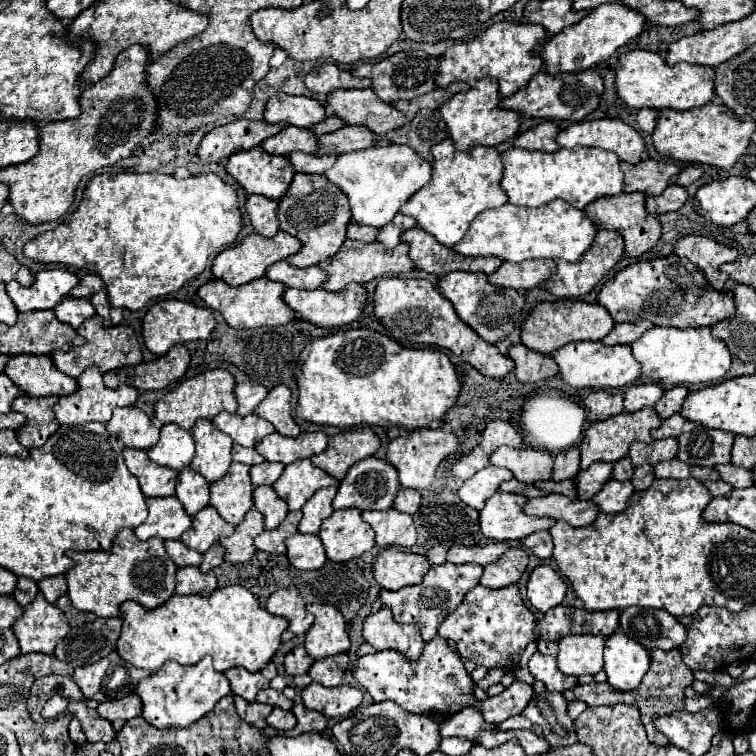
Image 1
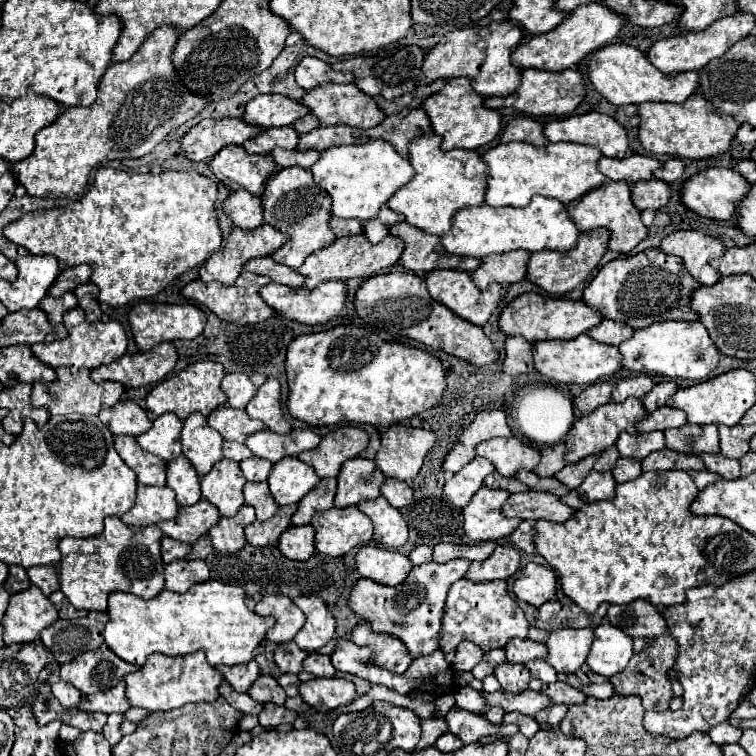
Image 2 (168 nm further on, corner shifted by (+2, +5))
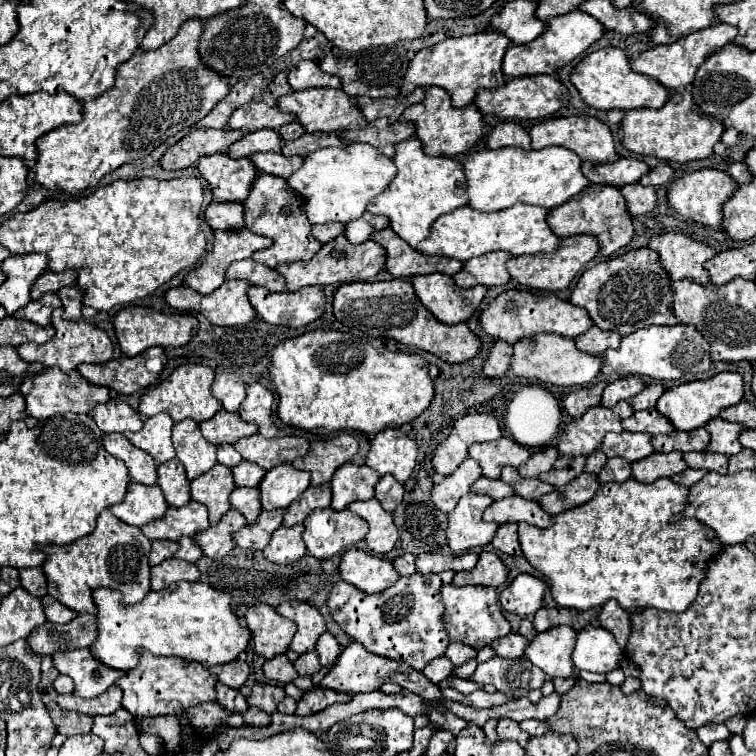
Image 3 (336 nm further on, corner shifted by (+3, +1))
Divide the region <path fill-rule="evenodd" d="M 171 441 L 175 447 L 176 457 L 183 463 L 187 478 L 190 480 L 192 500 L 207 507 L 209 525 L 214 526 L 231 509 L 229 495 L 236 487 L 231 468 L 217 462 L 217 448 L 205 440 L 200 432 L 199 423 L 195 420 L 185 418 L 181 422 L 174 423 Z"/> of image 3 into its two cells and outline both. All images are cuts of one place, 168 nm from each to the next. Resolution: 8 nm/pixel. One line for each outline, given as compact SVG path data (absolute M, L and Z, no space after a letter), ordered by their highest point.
M185 418L174 423L171 441L176 457L183 463L187 478L192 481L211 470L217 462L217 448L205 440L199 429L199 423Z
M221 463L190 481L191 498L207 507L210 526L217 524L231 509L229 495L235 487L231 468Z

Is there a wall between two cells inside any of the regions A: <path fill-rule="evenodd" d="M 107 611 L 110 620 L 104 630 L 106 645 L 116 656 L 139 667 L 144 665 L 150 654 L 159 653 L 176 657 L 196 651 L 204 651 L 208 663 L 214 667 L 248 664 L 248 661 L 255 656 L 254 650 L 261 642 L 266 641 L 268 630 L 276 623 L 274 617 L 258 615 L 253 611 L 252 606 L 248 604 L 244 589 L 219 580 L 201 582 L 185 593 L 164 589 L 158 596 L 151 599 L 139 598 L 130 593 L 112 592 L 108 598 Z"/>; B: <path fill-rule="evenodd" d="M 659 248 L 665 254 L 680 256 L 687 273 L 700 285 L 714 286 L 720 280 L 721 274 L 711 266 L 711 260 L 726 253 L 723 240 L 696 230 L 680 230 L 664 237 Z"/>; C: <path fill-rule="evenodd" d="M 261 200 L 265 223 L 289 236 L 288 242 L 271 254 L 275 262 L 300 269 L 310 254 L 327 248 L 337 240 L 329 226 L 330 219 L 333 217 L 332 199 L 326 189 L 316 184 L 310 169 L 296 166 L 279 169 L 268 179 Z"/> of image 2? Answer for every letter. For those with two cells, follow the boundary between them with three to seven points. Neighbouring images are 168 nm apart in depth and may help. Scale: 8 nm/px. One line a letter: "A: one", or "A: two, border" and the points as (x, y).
A: one
B: one
C: one

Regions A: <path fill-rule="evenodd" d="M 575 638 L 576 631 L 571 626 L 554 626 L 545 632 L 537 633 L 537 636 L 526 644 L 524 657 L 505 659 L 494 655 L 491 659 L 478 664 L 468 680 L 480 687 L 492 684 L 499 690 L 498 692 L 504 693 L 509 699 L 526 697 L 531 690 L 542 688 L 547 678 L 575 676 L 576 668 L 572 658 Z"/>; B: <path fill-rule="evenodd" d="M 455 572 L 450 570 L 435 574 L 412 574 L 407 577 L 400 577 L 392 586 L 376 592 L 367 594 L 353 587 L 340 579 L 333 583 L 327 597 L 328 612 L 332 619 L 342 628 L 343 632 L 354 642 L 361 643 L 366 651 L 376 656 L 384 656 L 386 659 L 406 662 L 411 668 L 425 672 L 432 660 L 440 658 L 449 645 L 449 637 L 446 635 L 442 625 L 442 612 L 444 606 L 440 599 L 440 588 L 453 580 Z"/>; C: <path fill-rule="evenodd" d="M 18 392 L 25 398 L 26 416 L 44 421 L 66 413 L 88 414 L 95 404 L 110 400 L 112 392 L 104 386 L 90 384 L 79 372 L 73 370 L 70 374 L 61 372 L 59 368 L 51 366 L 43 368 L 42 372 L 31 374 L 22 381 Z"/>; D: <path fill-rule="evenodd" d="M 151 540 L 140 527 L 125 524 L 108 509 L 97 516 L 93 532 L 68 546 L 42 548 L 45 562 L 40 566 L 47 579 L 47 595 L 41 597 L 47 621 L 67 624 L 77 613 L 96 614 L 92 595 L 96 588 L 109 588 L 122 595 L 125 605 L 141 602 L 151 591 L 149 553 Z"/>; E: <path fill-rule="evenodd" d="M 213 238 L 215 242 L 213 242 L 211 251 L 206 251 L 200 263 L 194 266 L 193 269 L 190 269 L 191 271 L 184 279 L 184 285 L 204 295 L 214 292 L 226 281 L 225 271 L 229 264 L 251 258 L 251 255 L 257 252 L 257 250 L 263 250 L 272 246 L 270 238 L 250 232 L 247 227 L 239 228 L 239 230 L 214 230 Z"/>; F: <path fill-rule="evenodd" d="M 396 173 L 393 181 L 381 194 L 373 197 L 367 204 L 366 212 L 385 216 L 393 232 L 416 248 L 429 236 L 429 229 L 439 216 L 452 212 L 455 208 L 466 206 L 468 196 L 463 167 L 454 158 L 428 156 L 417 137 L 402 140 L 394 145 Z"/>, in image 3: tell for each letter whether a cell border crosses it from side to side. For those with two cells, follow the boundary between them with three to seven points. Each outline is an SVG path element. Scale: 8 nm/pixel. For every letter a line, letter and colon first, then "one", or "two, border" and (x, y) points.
A: two, border (524, 657), (526, 656), (547, 677)
B: one
C: one
D: two, border (47, 595), (70, 607), (76, 613)
E: one
F: one

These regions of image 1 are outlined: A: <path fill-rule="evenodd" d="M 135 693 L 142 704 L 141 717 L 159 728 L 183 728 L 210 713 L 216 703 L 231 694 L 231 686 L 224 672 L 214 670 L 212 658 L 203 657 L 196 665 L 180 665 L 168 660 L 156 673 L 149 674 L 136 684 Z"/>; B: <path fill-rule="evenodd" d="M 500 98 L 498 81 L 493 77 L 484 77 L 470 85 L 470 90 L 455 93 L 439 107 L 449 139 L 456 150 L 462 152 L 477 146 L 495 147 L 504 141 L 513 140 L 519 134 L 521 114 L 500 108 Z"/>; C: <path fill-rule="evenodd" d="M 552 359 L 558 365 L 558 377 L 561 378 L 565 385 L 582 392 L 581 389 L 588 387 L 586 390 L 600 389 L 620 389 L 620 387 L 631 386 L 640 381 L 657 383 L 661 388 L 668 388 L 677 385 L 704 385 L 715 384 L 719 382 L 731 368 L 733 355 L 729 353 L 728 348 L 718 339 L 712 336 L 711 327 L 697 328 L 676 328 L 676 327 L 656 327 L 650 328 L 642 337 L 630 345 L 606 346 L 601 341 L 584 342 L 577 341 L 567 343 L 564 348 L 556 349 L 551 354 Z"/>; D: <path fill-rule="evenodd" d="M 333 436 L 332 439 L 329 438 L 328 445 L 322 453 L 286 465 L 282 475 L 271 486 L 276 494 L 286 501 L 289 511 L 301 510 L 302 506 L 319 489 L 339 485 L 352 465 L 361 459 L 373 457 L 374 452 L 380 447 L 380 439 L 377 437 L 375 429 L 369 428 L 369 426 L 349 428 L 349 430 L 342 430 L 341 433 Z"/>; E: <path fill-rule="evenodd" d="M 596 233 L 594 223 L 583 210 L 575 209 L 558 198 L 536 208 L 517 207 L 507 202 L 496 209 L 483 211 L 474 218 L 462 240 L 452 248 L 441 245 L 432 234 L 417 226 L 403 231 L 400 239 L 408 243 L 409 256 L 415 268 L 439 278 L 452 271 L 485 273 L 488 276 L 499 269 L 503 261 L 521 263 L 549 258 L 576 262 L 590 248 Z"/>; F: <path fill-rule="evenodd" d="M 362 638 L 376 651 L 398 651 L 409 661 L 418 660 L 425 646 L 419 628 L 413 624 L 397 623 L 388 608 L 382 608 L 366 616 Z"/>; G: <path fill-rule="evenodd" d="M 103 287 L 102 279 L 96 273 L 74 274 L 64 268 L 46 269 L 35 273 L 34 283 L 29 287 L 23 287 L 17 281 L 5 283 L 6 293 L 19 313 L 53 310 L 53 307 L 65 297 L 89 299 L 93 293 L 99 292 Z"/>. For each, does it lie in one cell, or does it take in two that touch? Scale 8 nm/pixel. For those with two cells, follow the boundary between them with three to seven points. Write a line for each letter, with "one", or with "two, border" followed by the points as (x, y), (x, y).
A: one
B: one
C: two, border (630, 345), (633, 357), (640, 366), (641, 378)
D: two, border (310, 458), (309, 460), (313, 464), (325, 470), (339, 481)
E: two, border (450, 248), (460, 254), (469, 256), (497, 256), (502, 261)
F: one
G: two, border (80, 274), (78, 283), (67, 296)

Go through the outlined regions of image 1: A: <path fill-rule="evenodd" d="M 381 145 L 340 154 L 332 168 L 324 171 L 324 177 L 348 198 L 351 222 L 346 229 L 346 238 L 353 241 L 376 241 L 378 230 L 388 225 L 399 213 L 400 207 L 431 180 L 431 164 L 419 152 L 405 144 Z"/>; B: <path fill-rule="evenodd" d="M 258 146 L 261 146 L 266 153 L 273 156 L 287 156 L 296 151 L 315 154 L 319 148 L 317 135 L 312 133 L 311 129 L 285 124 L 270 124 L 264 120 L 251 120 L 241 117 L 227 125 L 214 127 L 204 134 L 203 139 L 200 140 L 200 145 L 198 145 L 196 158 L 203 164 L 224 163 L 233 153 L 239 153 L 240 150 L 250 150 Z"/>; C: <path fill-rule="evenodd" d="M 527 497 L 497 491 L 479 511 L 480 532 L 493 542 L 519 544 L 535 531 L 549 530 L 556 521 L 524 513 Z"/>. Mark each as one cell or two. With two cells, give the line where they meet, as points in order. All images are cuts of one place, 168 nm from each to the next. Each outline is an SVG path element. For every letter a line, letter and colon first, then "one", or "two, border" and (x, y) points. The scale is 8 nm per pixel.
A: two, border (351, 222), (367, 224), (379, 229)
B: two, border (285, 126), (268, 137), (261, 145)
C: one

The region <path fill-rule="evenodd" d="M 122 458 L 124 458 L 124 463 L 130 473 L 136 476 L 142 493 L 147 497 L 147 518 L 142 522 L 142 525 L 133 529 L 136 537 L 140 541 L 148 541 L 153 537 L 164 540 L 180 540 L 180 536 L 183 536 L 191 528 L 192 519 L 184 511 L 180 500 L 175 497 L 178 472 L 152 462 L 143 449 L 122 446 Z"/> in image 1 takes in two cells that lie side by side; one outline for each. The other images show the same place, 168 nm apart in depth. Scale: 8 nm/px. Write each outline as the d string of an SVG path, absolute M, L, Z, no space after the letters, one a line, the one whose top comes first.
M122 446L122 458L130 473L136 476L144 496L151 498L175 496L178 472L152 462L143 449Z
M175 496L163 498L147 497L147 518L133 531L140 541L153 537L164 540L180 540L191 528L192 519Z

